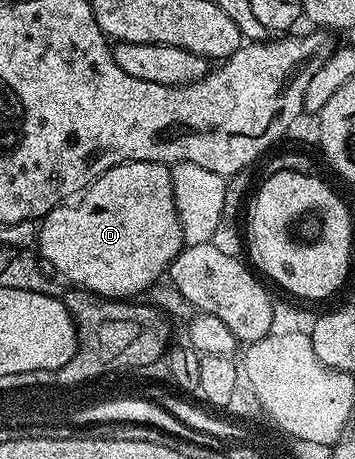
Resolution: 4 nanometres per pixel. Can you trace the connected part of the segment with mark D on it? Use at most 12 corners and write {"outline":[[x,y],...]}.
{"outline":[[110,168],[39,223],[72,286],[132,300],[184,249],[172,172]]}

